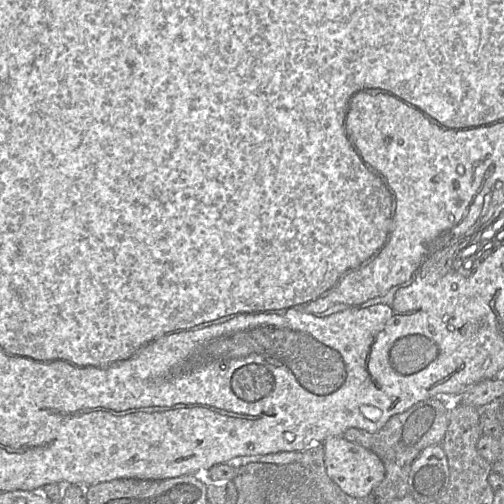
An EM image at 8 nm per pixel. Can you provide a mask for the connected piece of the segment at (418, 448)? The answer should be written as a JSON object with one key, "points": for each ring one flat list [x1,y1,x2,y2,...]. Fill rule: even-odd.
{"points":[[429,398,420,401,403,413,392,416,375,433,358,428,349,428,343,437,374,452,383,462,385,478,373,490,373,495,380,502,401,499,408,495,408,482,411,466,420,453,429,446,443,442,449,424,451,398]]}

